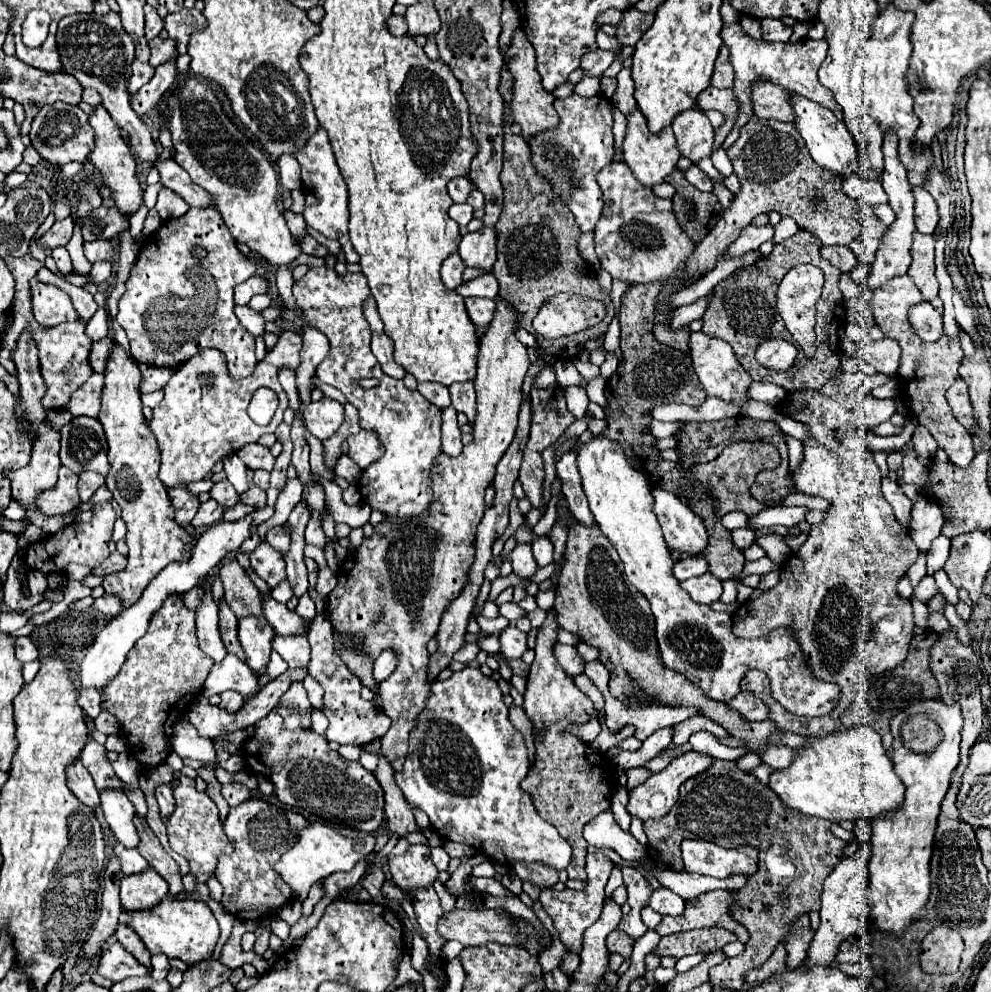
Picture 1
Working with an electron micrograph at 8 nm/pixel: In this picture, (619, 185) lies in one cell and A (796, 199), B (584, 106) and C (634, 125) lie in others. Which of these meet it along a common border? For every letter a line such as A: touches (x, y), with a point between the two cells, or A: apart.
A: touches (686, 261)
B: touches (602, 194)
C: touches (635, 175)

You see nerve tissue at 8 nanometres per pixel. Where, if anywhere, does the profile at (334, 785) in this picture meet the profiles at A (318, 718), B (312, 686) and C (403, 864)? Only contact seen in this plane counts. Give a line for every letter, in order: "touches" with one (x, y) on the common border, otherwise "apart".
A: touches (311, 725)
B: touches (307, 694)
C: apart

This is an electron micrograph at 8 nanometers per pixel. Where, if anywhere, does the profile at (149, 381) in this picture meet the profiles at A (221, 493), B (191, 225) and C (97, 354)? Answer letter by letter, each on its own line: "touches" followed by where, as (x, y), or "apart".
A: apart
B: touches (156, 366)
C: apart

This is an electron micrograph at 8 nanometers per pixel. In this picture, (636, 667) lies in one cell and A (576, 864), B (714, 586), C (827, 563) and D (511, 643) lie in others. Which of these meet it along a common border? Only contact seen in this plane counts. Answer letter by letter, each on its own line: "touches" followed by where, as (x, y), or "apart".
A: touches (557, 617)
B: apart
C: touches (773, 722)
D: apart

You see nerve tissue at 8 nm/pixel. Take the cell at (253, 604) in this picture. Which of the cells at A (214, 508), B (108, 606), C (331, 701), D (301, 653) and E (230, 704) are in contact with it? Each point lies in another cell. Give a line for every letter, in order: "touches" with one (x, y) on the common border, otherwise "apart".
A: apart
B: apart
C: apart
D: apart
E: apart

